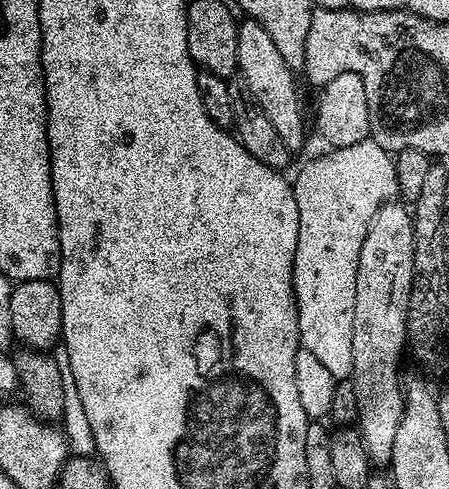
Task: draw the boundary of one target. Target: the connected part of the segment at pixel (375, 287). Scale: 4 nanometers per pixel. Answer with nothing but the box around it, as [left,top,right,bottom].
[351,203,414,466]

